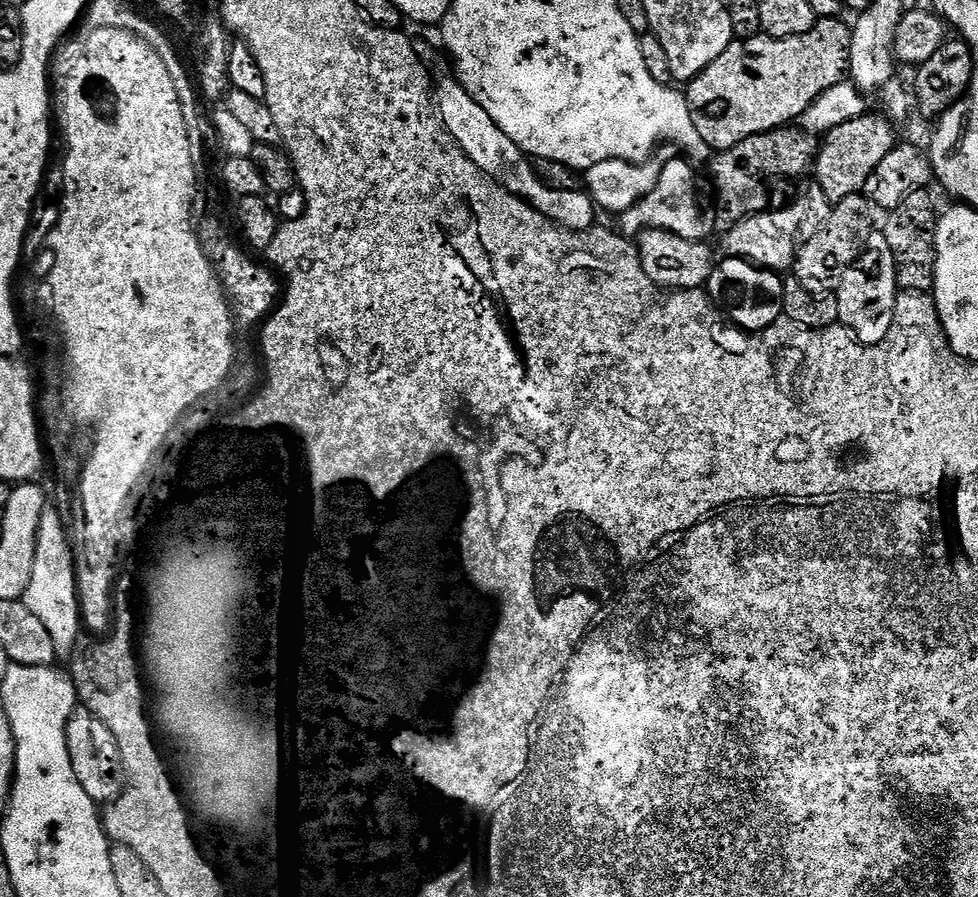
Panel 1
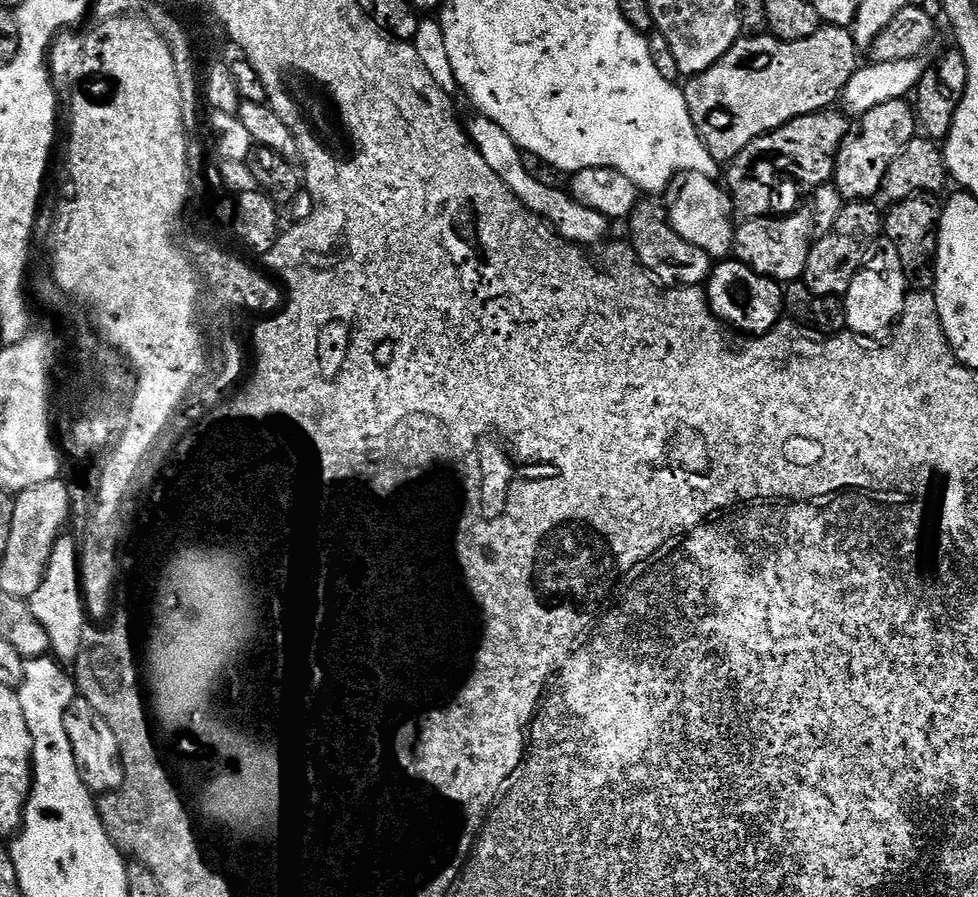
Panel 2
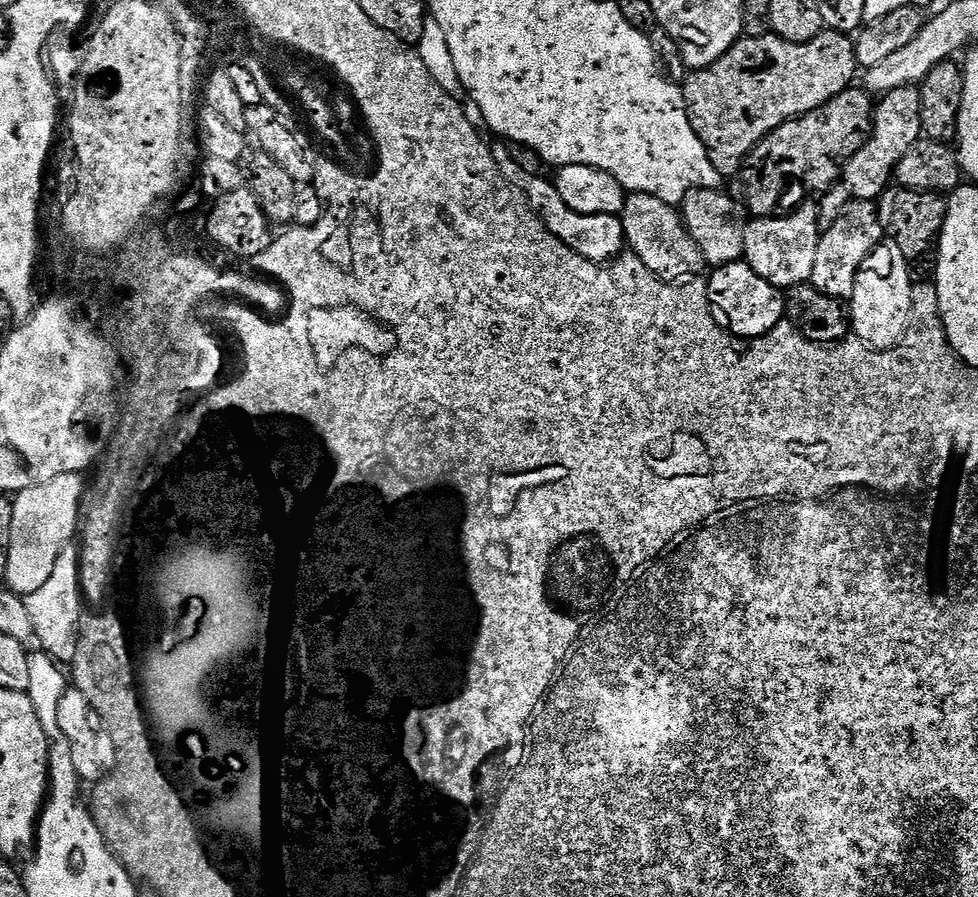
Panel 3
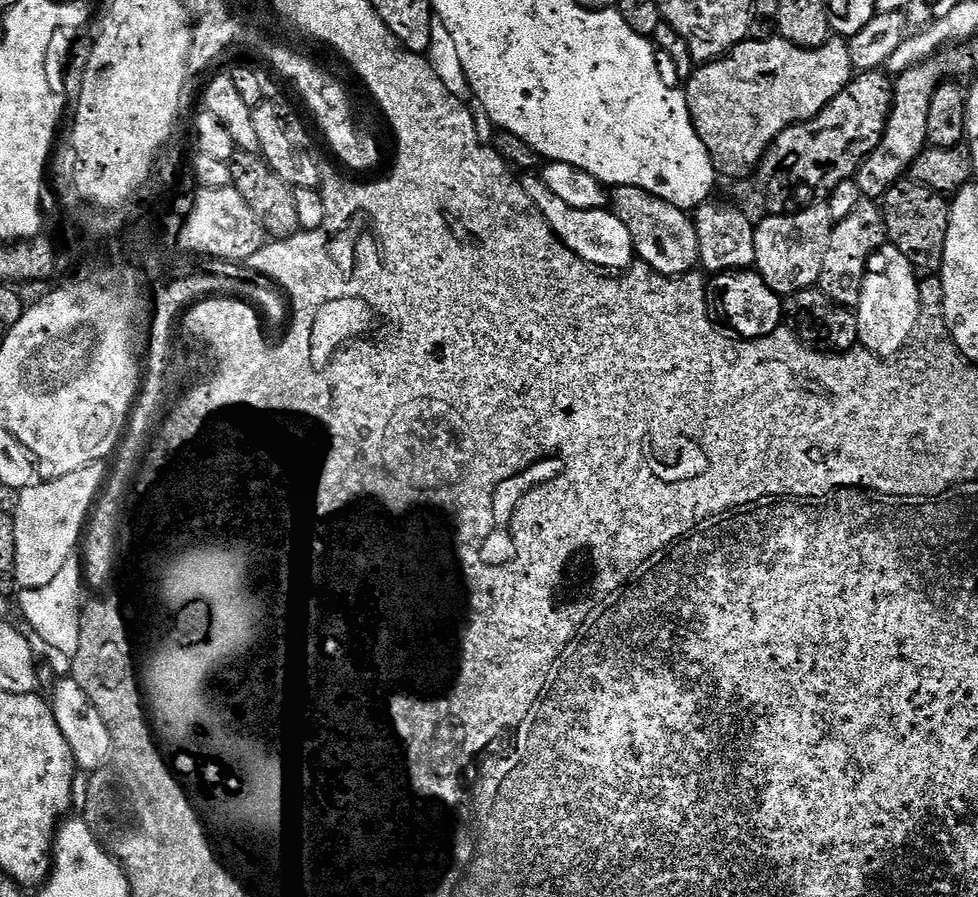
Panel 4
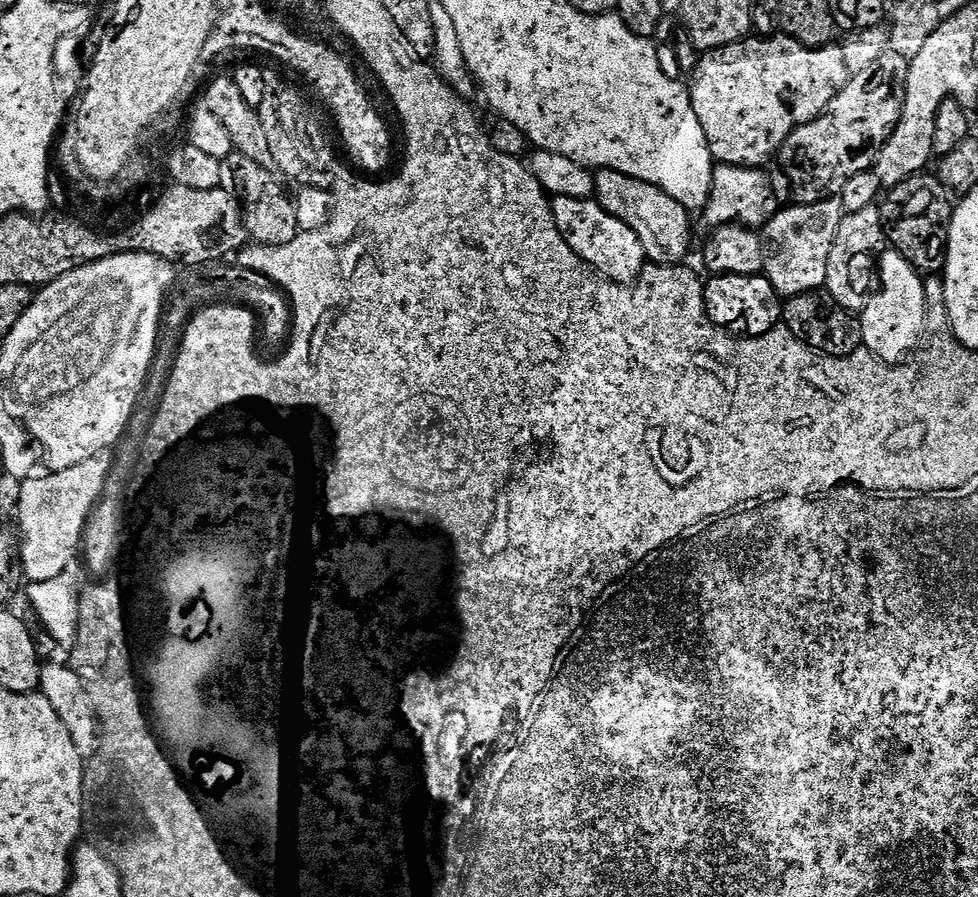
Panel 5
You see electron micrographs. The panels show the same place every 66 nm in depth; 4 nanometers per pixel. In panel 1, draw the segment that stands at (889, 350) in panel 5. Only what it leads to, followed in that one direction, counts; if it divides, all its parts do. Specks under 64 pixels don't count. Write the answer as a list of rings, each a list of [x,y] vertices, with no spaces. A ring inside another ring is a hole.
[[[886,246],[869,247],[856,261],[856,266],[844,275],[844,284],[838,289],[840,323],[851,328],[853,333],[885,331],[896,314],[896,259]]]

